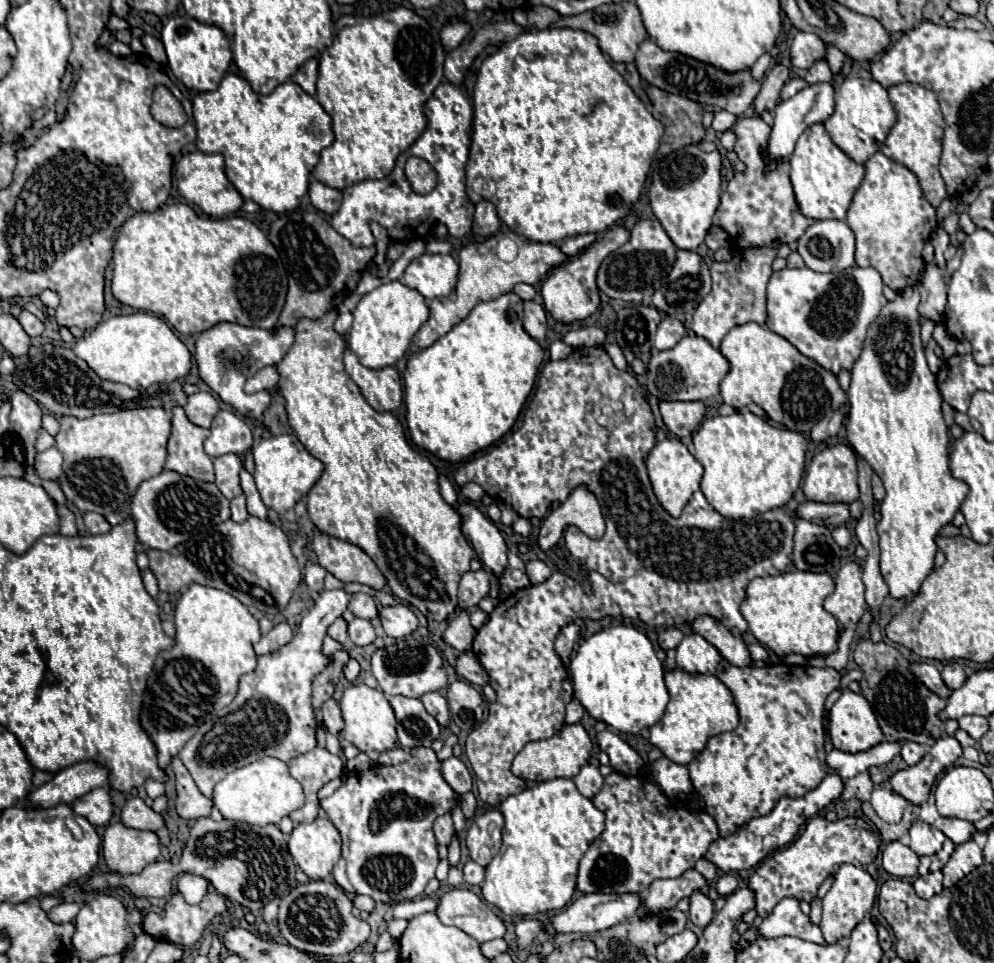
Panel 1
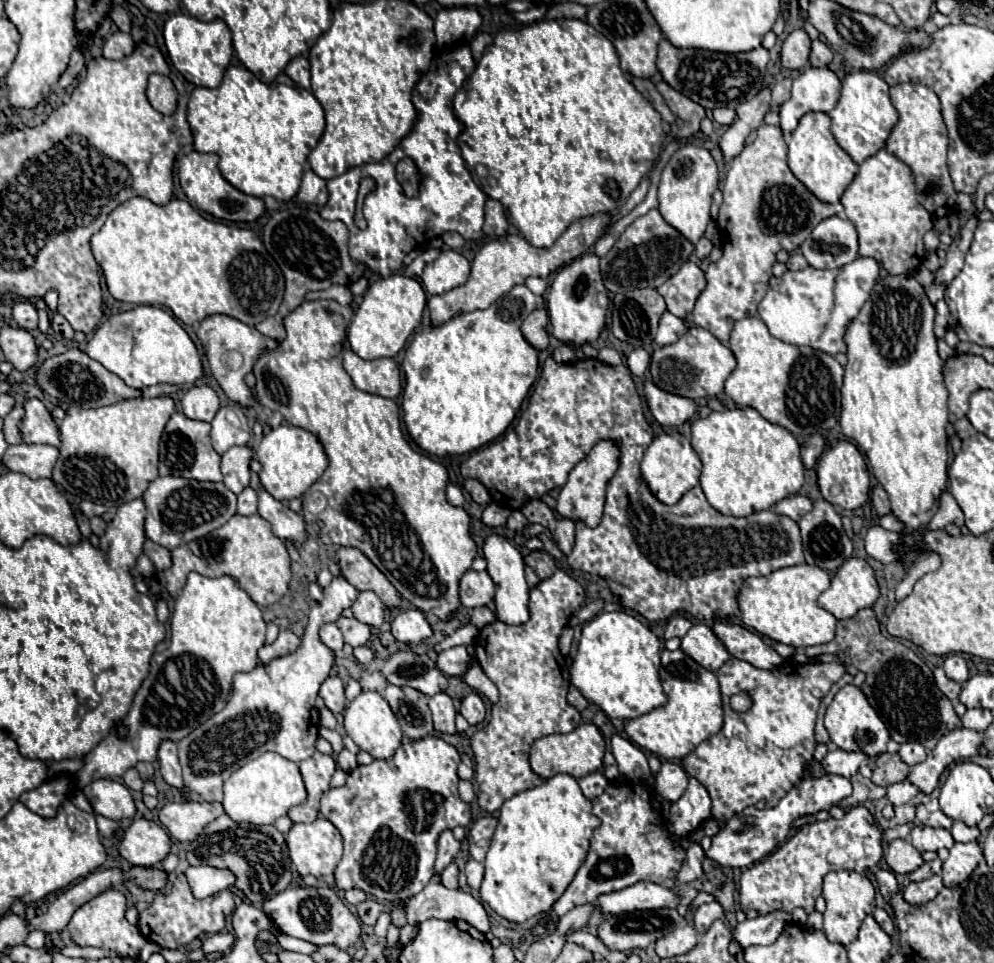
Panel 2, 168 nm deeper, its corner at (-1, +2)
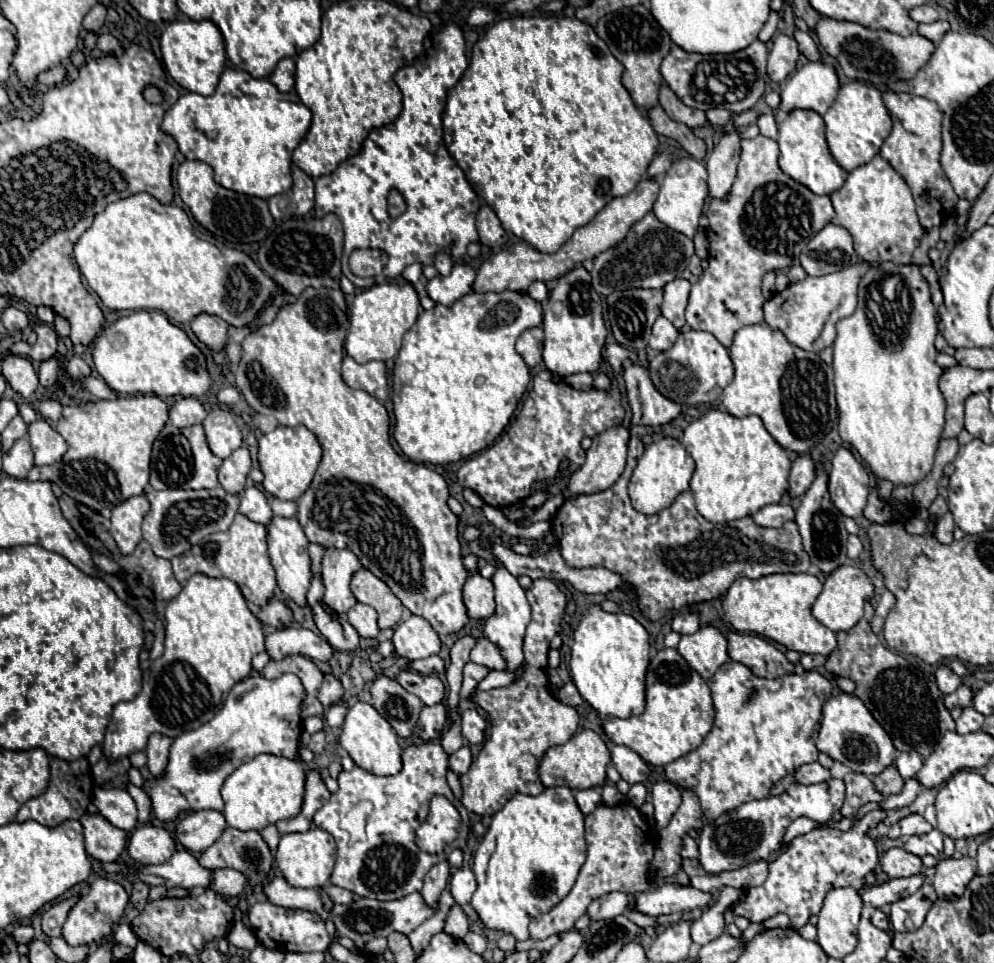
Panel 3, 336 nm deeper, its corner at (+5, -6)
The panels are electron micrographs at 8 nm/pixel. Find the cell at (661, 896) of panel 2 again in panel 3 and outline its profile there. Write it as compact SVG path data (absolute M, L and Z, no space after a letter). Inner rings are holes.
M663 884L657 890L647 890L637 896L635 908L649 916L687 912L693 908L705 908L711 902L711 892L695 890L693 886Z

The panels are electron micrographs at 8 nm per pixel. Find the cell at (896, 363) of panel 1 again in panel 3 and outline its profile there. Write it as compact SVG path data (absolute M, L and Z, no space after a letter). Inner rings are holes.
M881 262L879 266L871 266L865 276L859 282L859 304L857 310L847 316L837 320L837 338L833 344L833 370L835 370L835 388L837 388L837 406L839 406L839 434L845 442L849 442L859 454L861 458L871 466L871 470L875 472L877 478L881 480L891 480L893 484L897 484L897 488L893 490L891 502L913 502L913 494L911 494L911 484L923 480L933 466L933 456L943 432L943 422L945 422L945 398L939 392L939 376L943 374L943 370L937 366L935 358L937 358L937 350L935 350L935 336L937 336L937 308L931 302L931 292L929 292L929 284L927 280L921 276L919 266L917 264L895 264L895 262Z

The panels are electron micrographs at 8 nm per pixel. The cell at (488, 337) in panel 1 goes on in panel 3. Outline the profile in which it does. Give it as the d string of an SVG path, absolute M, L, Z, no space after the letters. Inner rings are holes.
M505 290L505 292L473 292L465 298L461 298L459 302L455 302L453 306L443 306L443 304L435 304L435 308L431 310L423 310L419 314L417 324L403 336L403 346L397 354L395 360L395 368L393 368L393 414L395 414L395 430L393 430L393 438L397 440L401 452L411 460L411 462L421 462L421 464L451 464L451 462L459 462L463 458L469 458L471 454L487 448L493 444L493 440L503 432L503 428L509 424L511 414L517 408L517 402L521 400L523 392L527 390L527 384L531 380L529 376L529 368L523 362L523 358L515 352L515 340L521 336L523 330L527 330L529 326L539 326L543 320L541 316L541 304L533 298L529 298L529 294L521 294L521 292L513 292L513 290Z

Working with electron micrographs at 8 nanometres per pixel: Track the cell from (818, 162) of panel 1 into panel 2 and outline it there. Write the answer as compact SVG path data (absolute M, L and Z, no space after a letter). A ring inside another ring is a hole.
M809 112L801 118L797 130L789 138L789 168L793 176L813 192L825 204L837 204L853 182L859 166L851 160L851 156L835 142L829 130L829 116L823 112Z

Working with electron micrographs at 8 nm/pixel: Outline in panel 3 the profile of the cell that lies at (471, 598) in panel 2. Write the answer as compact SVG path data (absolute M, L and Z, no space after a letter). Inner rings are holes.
M481 574L469 576L463 588L463 598L467 606L469 618L485 620L495 612L495 598L493 598L493 582L483 578Z

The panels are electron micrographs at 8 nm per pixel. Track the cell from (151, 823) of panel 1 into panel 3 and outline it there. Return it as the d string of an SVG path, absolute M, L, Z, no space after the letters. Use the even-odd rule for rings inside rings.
M217 810L191 812L177 822L175 838L193 854L201 854L219 840L225 826L225 816Z

